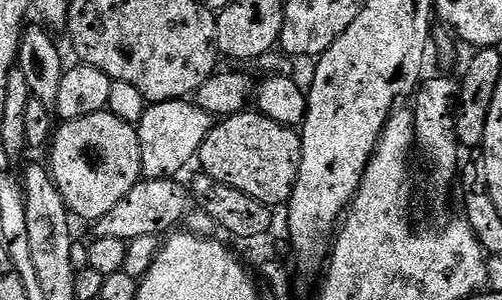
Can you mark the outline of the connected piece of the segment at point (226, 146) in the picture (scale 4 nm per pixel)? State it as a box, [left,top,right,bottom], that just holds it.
[200,111,301,207]

